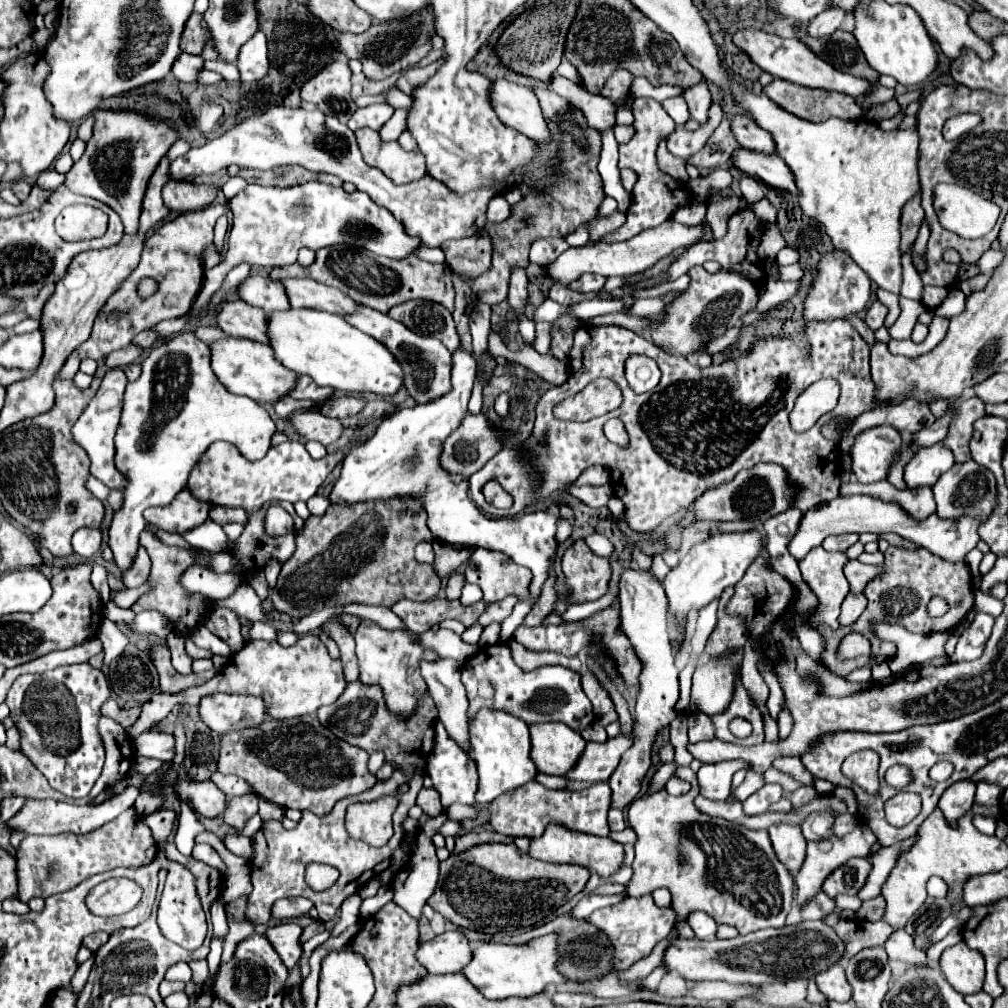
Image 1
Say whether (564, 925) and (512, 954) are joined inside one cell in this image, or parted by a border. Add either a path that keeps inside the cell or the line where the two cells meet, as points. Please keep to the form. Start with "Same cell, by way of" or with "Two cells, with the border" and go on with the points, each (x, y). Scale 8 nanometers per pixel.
Two cells, with the border (501, 943), (527, 945), (530, 944), (530, 941), (533, 941), (534, 939), (549, 934), (557, 934), (557, 970), (567, 980)

